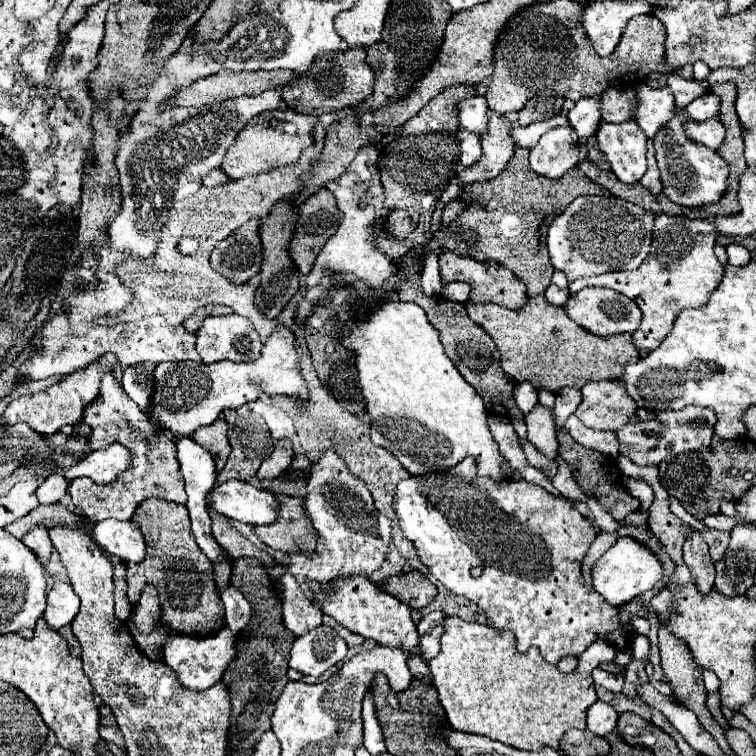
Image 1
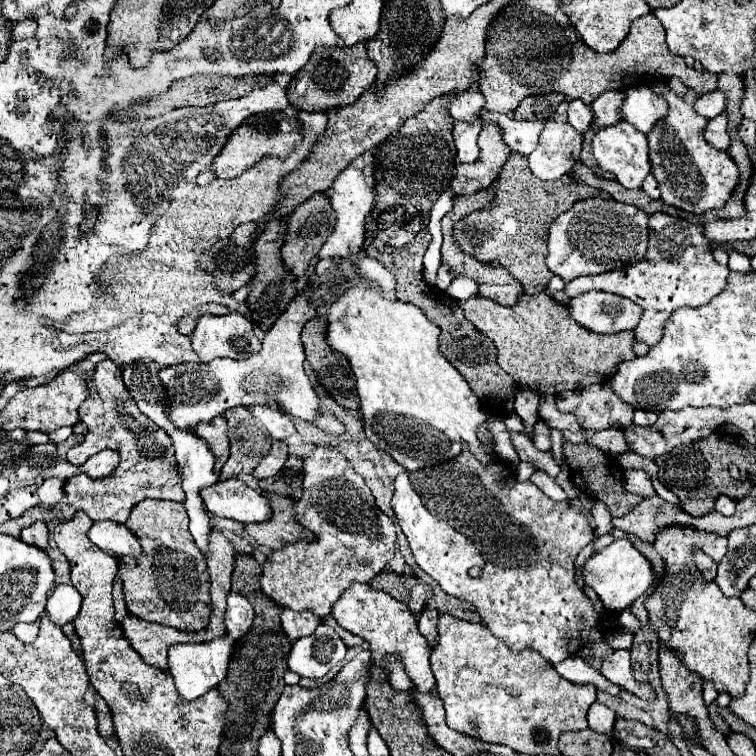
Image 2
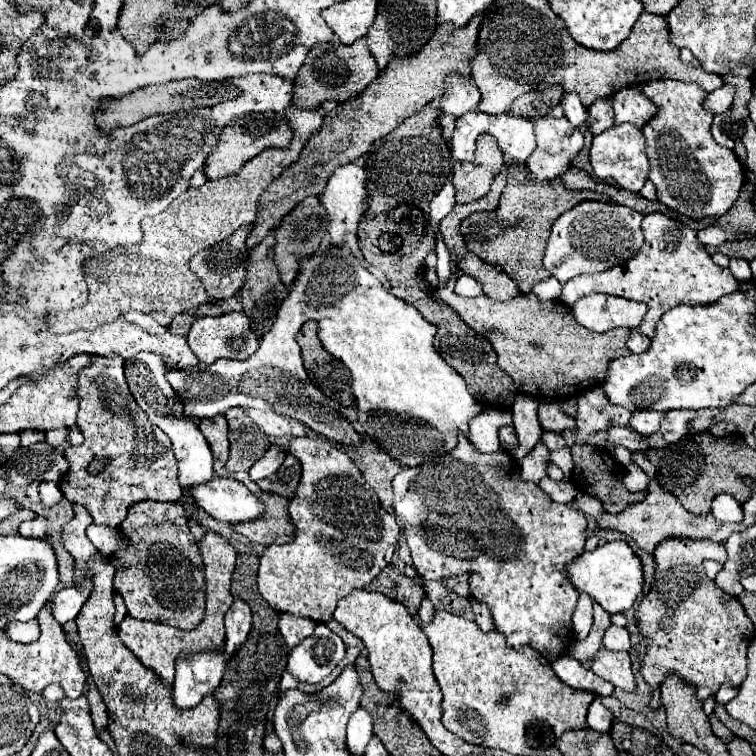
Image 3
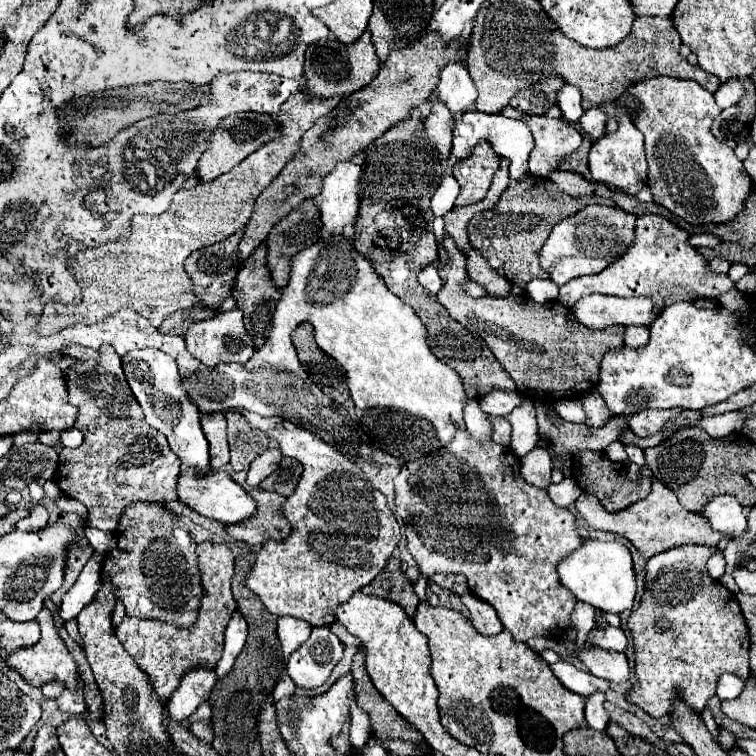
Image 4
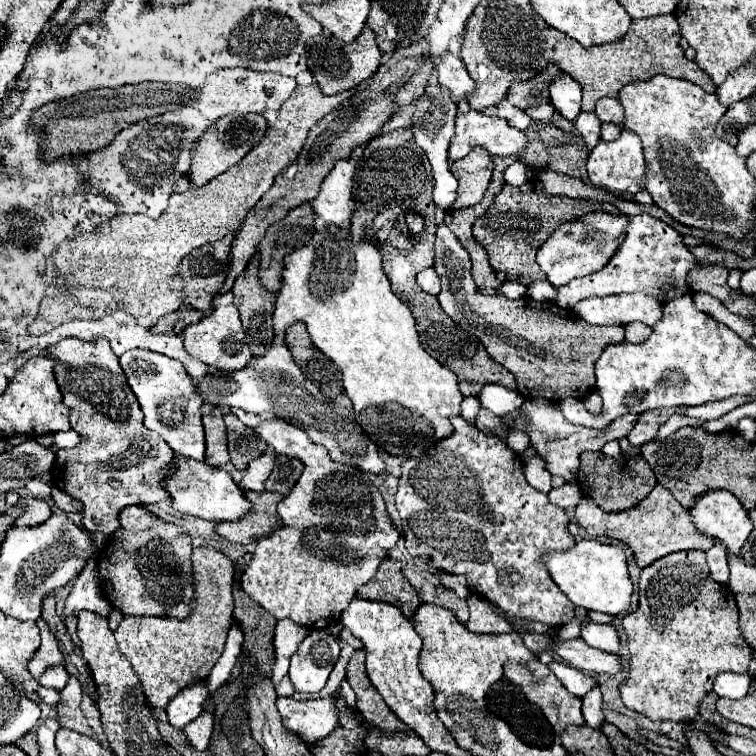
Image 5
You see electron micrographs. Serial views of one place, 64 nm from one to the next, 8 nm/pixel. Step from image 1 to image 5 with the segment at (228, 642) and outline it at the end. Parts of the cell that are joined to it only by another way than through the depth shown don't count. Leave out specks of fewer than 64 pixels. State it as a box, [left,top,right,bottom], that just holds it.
[166,680,208,730]

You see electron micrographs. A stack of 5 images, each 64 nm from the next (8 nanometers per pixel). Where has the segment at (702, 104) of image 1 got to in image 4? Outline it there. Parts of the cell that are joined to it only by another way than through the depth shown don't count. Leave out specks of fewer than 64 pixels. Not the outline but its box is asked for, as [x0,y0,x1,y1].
[714,78,744,108]

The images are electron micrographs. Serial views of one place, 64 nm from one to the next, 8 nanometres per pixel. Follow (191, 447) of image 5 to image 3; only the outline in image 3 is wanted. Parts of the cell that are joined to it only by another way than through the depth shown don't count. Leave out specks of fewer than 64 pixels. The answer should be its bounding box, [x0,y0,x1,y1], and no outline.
[124,352,214,490]

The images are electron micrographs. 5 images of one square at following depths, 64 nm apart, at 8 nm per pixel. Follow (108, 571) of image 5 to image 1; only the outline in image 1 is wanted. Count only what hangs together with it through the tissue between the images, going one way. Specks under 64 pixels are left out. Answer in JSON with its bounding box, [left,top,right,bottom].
[126,498,224,638]

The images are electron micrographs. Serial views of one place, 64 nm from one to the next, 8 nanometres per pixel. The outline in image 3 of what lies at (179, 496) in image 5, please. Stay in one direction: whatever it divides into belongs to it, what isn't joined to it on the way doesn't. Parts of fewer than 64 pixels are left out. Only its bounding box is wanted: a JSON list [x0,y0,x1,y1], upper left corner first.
[190,476,260,524]

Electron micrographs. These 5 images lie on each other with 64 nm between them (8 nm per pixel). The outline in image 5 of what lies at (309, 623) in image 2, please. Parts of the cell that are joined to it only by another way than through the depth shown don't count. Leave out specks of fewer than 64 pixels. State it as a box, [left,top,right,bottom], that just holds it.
[272,620,306,684]

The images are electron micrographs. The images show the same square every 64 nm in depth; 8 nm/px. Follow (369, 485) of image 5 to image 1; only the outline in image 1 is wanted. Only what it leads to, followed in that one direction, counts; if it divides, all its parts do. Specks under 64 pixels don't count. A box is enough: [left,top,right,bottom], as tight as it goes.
[276,450,392,608]

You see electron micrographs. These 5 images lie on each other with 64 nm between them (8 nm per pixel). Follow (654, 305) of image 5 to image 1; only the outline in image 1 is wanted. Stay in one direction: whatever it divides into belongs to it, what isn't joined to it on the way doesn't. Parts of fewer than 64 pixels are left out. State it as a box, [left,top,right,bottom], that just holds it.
[564,288,642,336]

